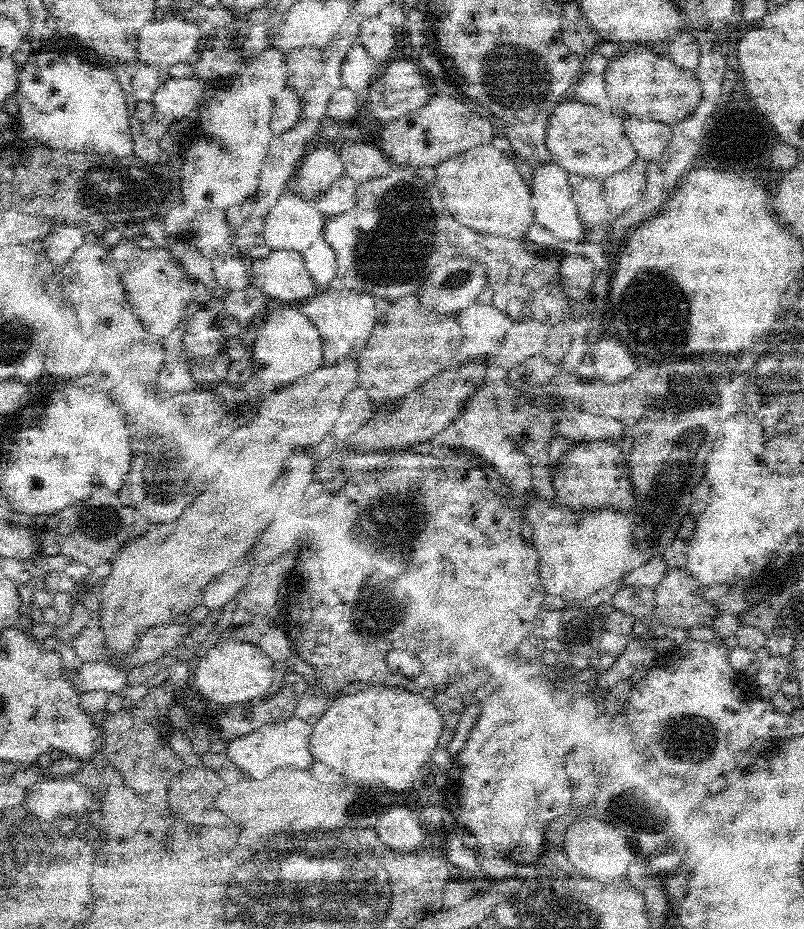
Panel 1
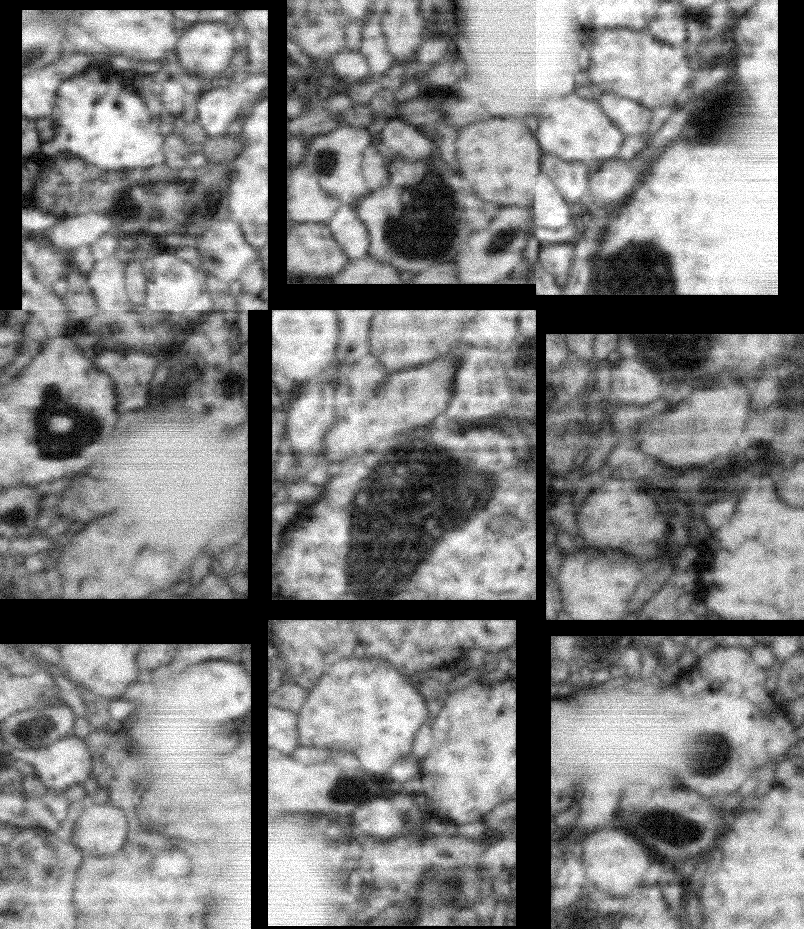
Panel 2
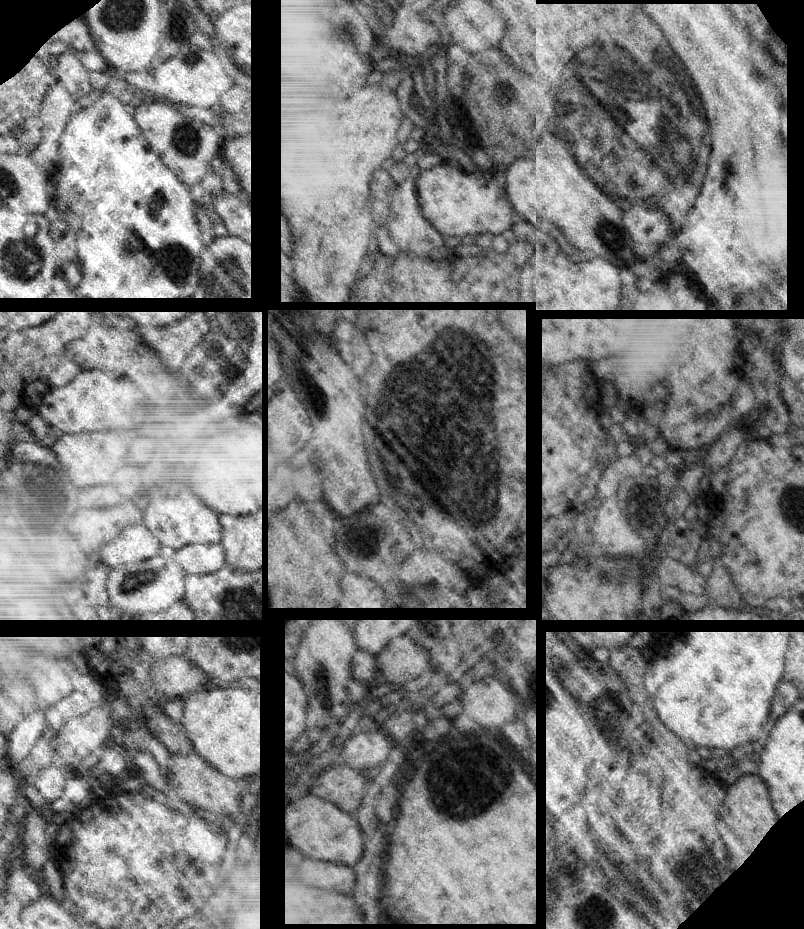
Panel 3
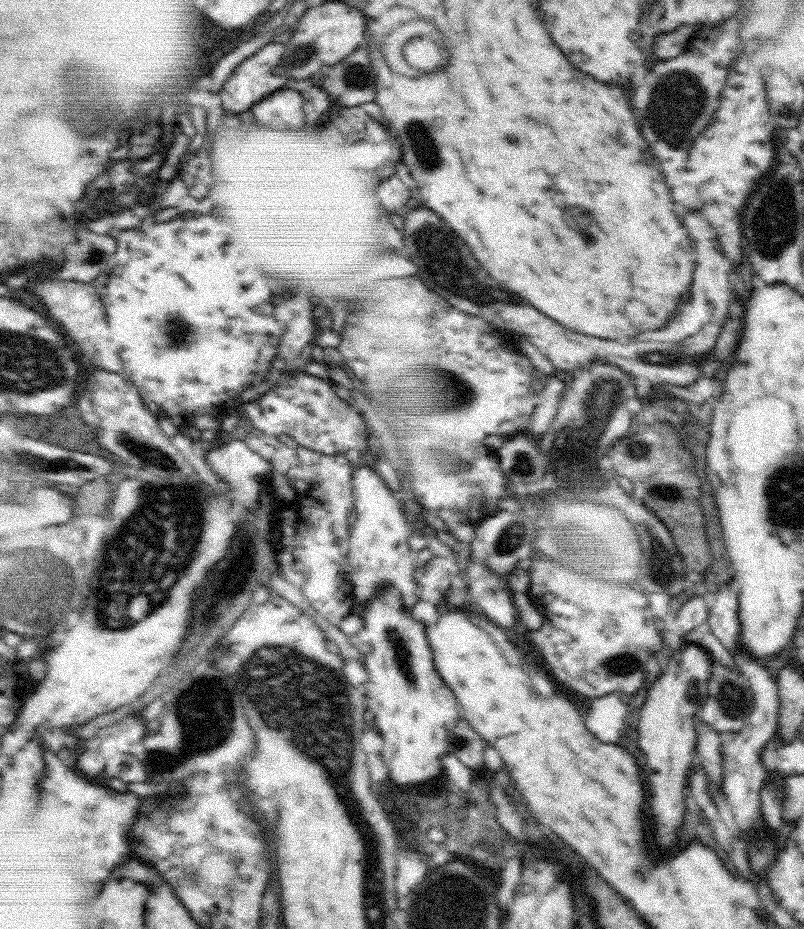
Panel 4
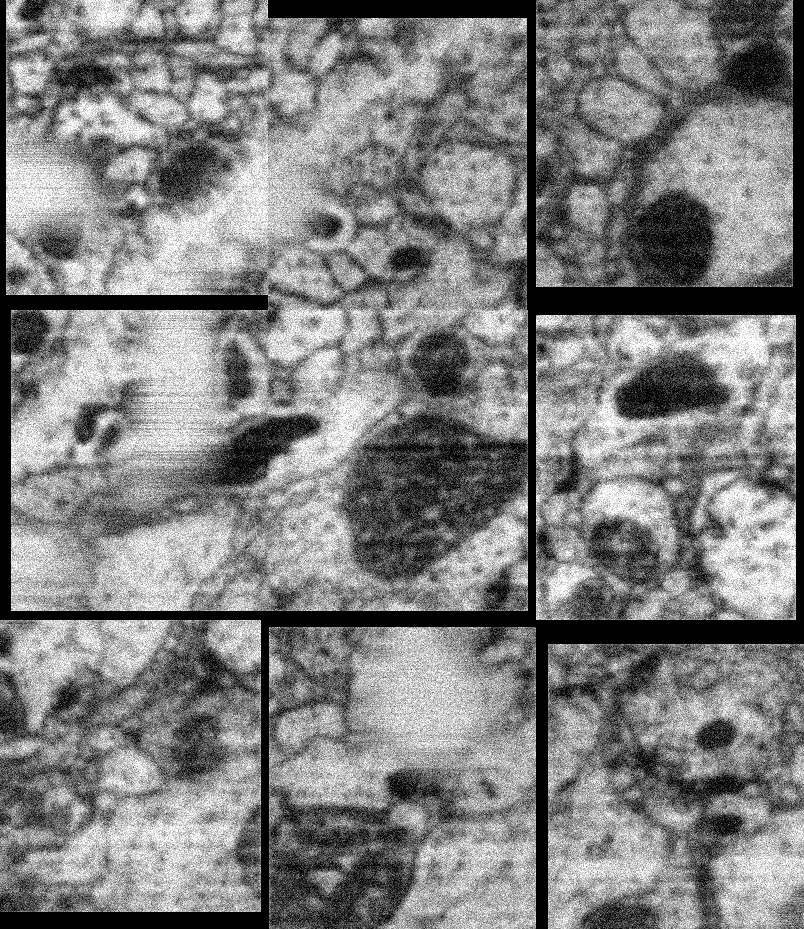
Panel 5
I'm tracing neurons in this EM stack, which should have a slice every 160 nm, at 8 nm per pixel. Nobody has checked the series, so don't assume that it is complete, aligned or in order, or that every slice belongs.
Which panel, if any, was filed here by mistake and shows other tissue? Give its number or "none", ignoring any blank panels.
4

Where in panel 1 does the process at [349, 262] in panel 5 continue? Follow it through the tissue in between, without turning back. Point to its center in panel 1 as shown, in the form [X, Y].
[321, 258]

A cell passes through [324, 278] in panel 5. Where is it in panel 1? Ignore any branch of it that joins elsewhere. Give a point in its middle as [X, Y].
[283, 275]

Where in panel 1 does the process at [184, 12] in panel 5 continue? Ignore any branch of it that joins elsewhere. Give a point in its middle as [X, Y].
[164, 43]

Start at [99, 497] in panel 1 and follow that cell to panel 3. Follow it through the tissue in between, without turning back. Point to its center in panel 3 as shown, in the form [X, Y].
[243, 222]

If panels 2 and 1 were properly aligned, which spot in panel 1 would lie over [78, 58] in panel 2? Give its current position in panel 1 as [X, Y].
[50, 43]

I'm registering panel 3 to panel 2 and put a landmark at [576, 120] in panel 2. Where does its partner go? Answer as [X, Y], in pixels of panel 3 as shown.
[310, 829]

